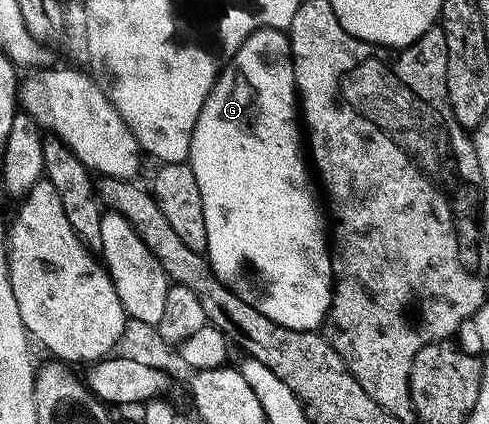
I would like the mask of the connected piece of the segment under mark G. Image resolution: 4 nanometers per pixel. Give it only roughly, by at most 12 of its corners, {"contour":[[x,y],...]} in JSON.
{"contour":[[284,30],[217,72],[187,162],[213,272],[317,331],[327,215]]}

